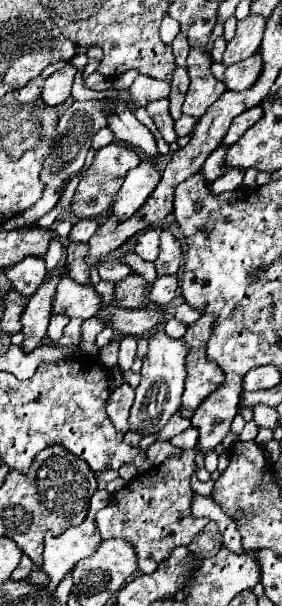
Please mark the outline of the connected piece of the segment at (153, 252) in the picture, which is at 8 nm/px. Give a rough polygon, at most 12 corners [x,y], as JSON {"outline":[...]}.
{"outline":[[162,228],[138,234],[134,250],[142,260],[156,260]]}

